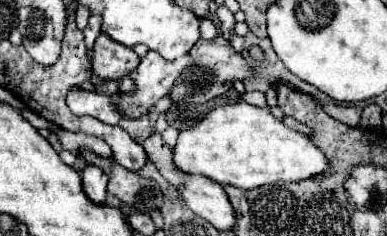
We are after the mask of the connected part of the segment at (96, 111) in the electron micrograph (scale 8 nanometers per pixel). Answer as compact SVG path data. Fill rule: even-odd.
M73 88L67 96L67 106L75 116L93 116L105 124L117 126L121 114L113 110L111 102L113 102L111 96L101 96L97 92L87 92L77 88Z

